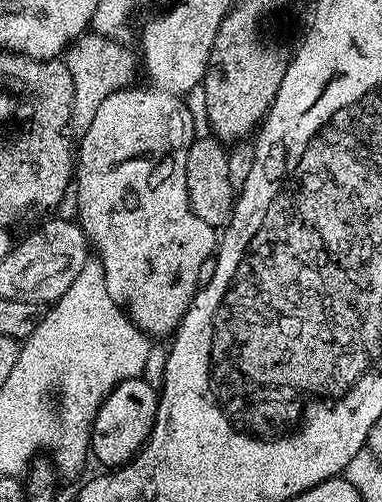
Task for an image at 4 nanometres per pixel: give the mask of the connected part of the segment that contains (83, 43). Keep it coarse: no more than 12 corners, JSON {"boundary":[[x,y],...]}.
{"boundary":[[90,31],[67,48],[70,120],[86,130],[106,97],[133,84],[138,59]]}

